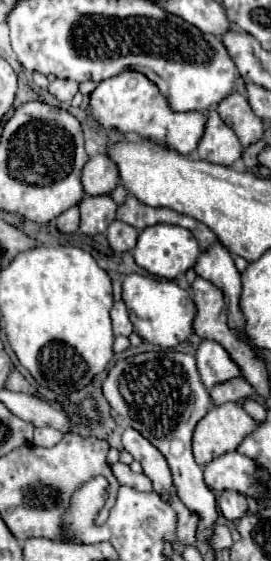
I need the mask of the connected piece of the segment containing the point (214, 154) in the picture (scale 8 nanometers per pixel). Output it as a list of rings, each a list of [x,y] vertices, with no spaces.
[[[209,111],[207,115],[209,115],[207,129],[197,147],[199,157],[217,165],[231,167],[237,159],[241,159],[243,147],[237,135],[233,133],[233,129],[221,123],[221,117],[217,115],[217,111]]]

